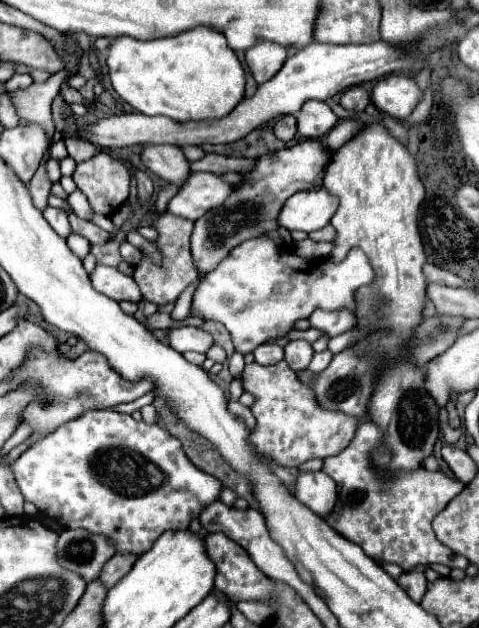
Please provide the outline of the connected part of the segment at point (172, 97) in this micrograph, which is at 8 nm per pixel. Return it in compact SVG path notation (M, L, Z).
M192 28L180 36L136 40L120 36L110 42L106 58L114 90L146 116L168 116L176 122L220 118L244 98L244 68L220 32Z

